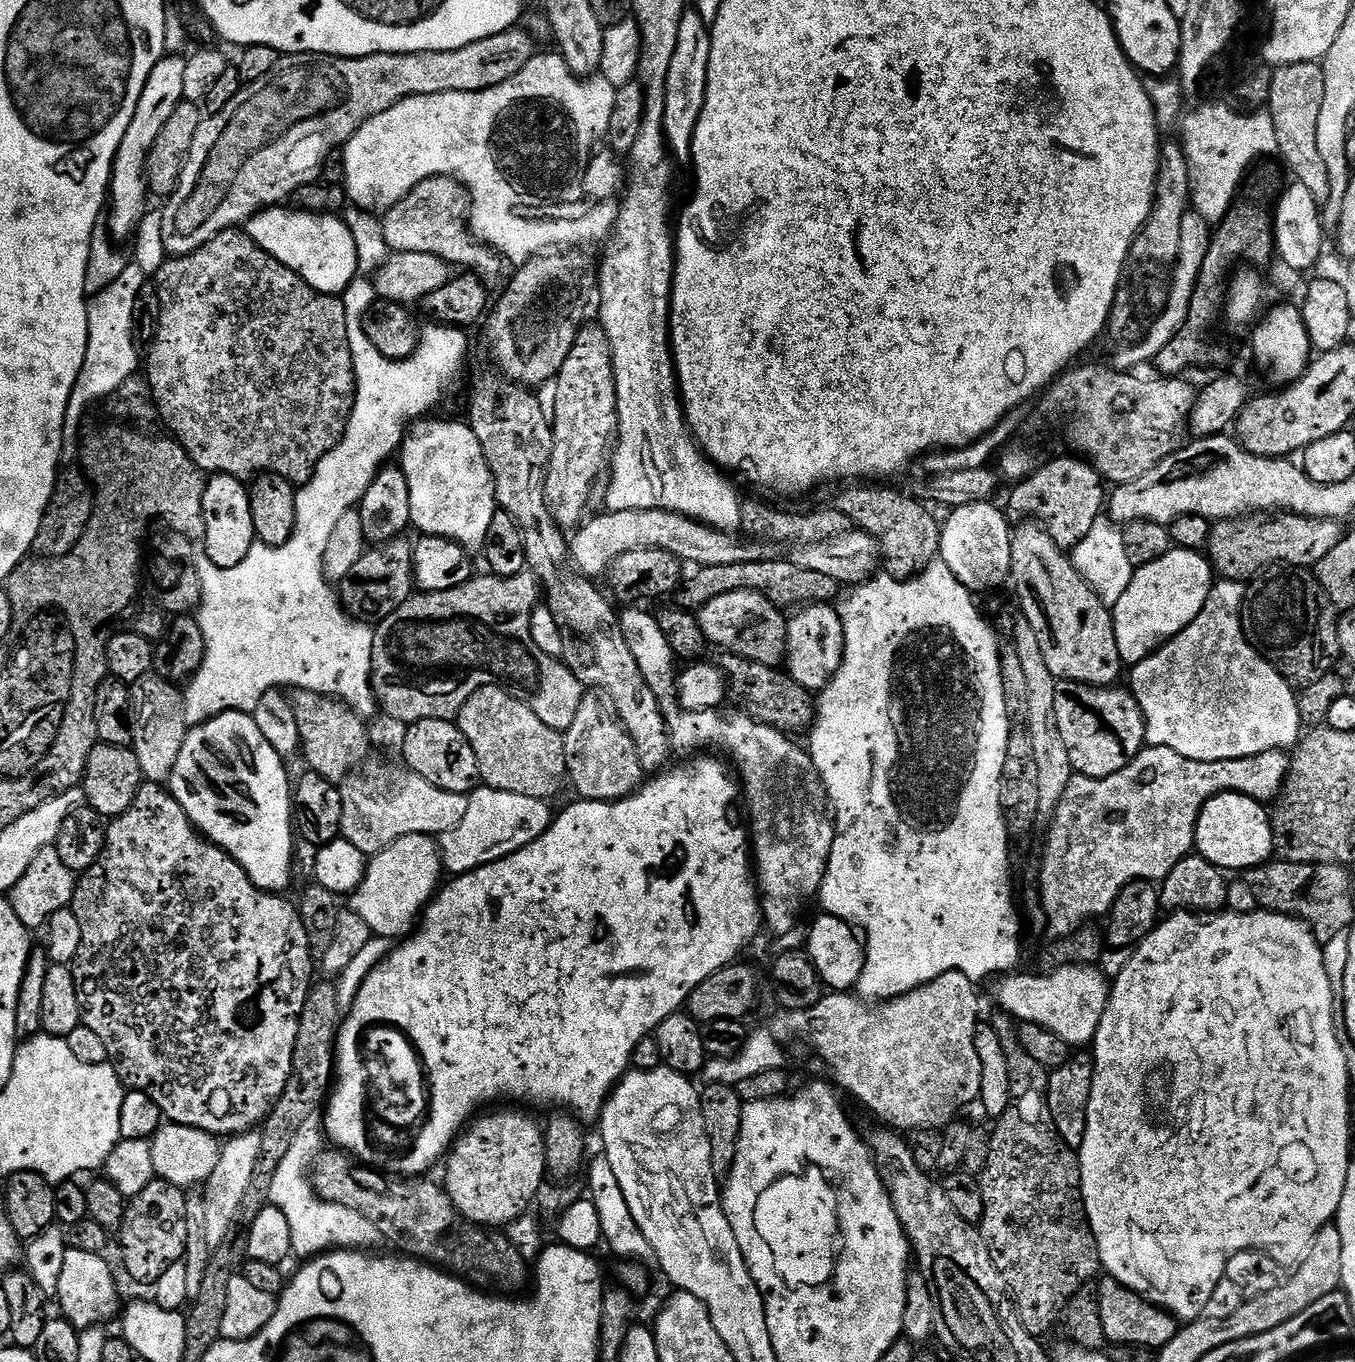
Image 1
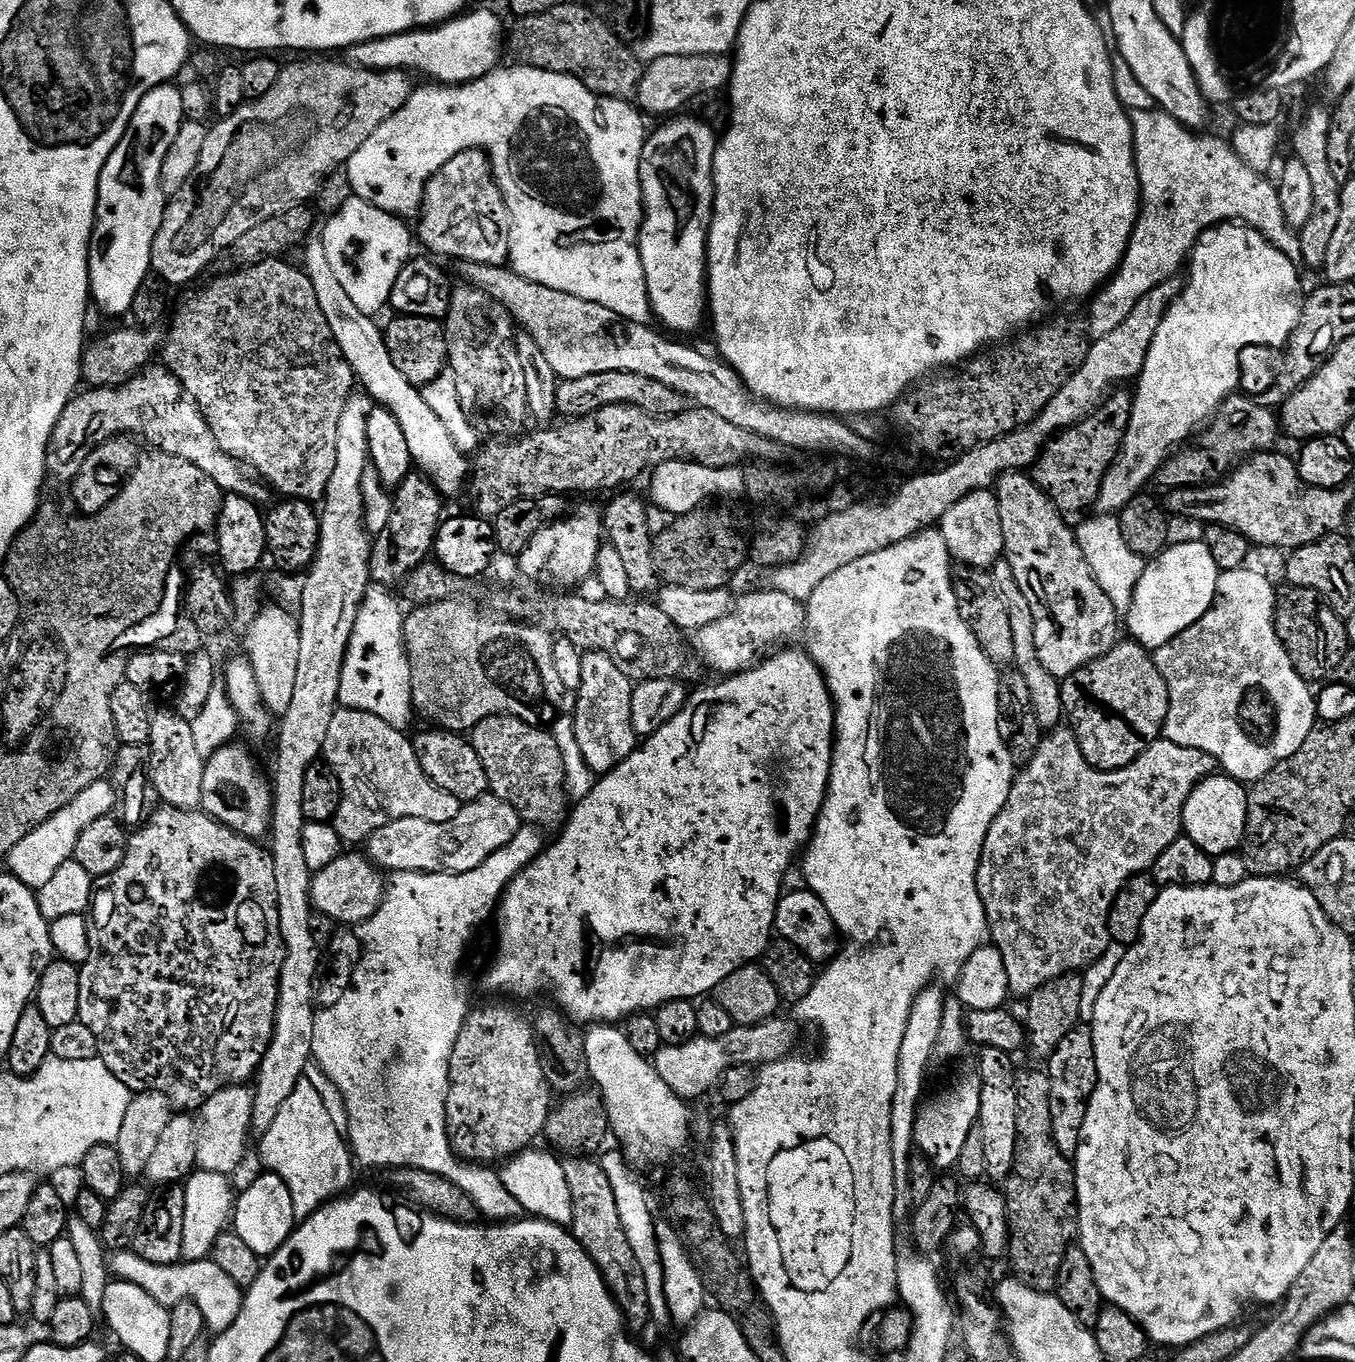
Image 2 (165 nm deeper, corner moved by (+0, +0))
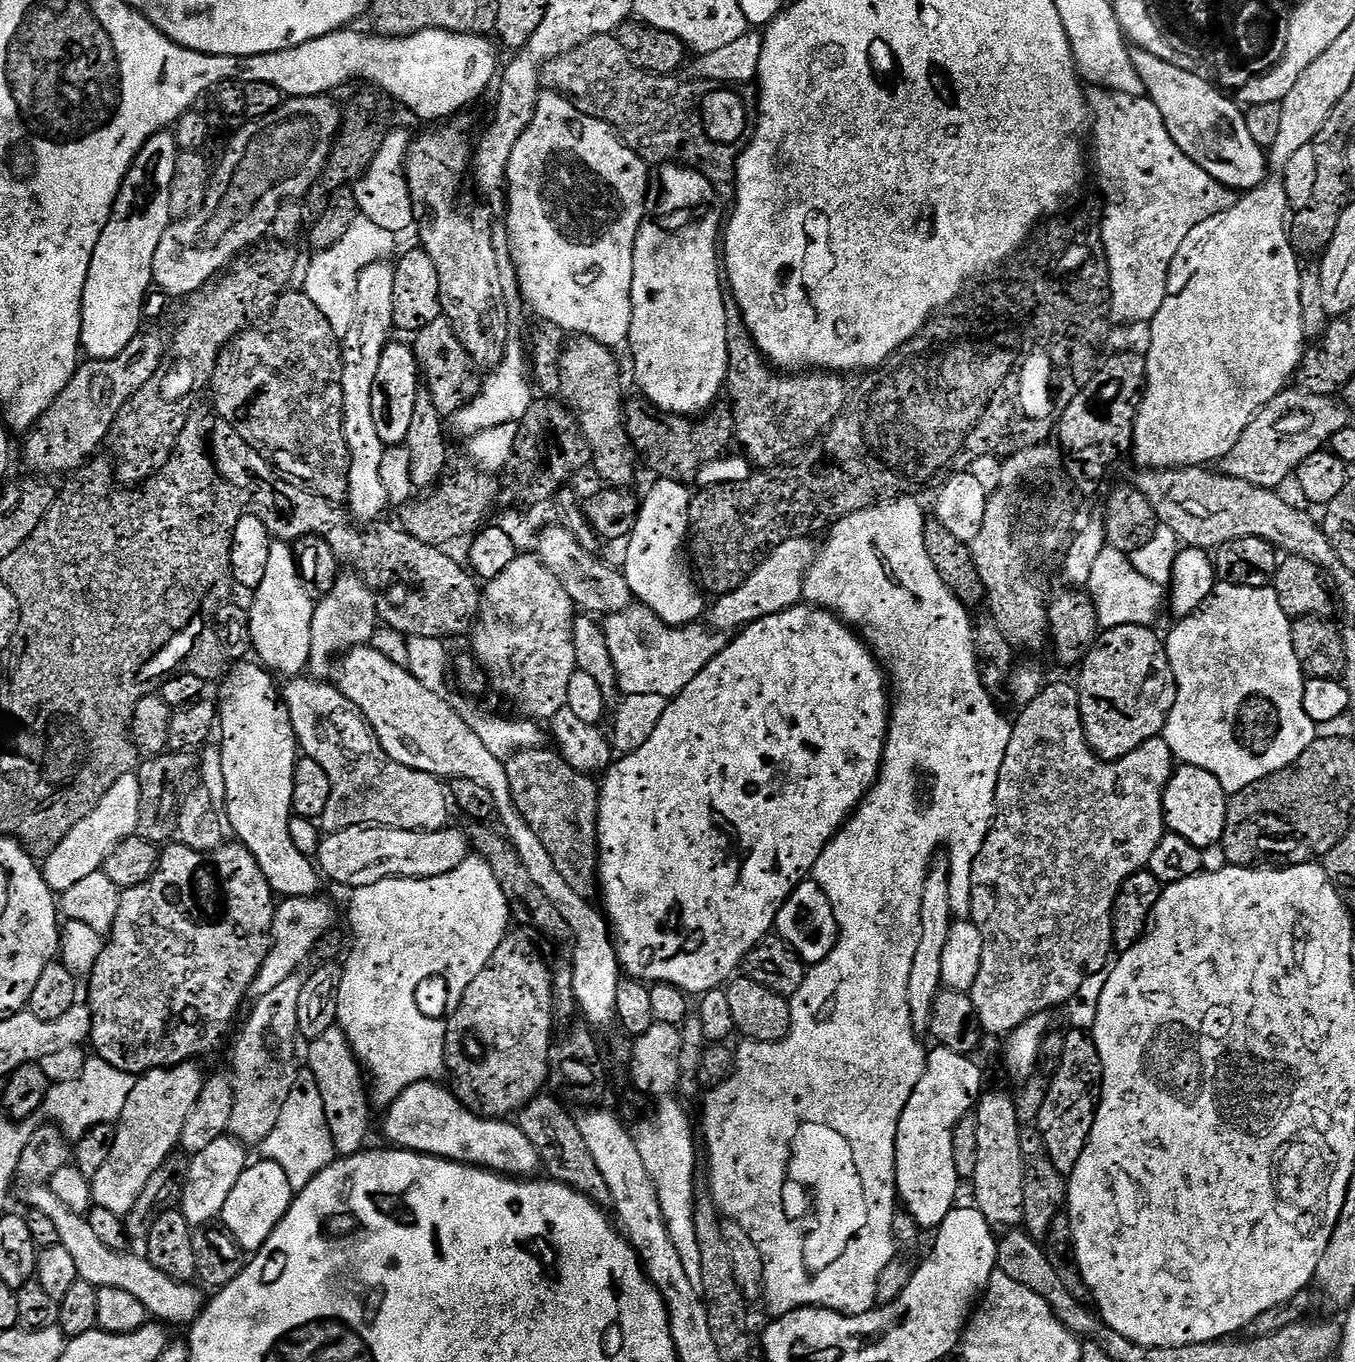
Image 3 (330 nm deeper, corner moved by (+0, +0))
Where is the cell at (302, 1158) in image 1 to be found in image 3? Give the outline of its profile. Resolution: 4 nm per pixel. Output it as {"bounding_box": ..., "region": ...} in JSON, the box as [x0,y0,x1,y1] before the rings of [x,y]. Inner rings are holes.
{"bounding_box":[258,1066,337,1193],"region":[[[304,1066],[297,1071],[290,1098],[286,1098],[286,1106],[282,1106],[282,1115],[278,1117],[278,1126],[274,1126],[274,1130],[270,1130],[268,1137],[258,1145],[258,1152],[263,1159],[286,1170],[286,1178],[293,1193],[303,1190],[319,1172],[326,1170],[326,1166],[337,1159],[335,1144],[327,1128],[321,1091],[309,1067]]]}

